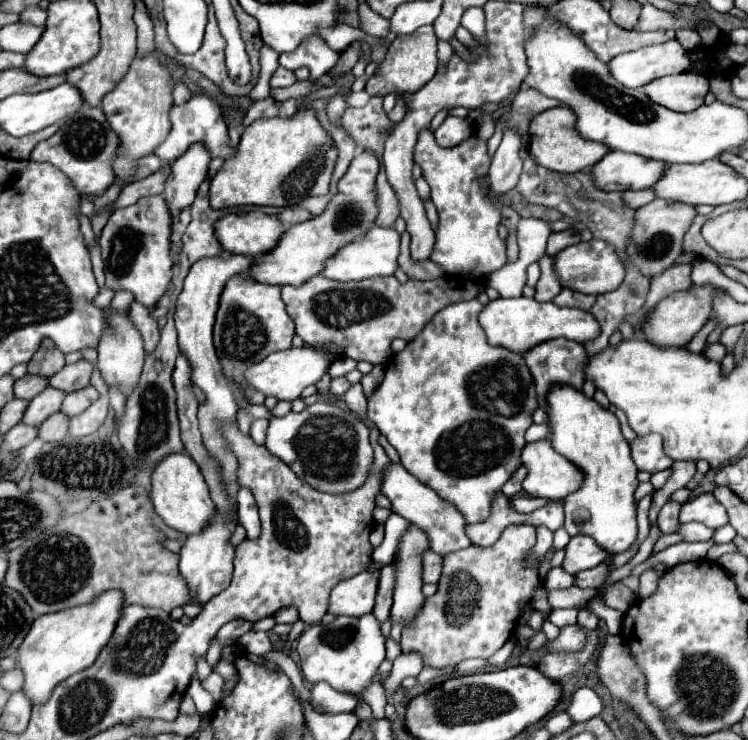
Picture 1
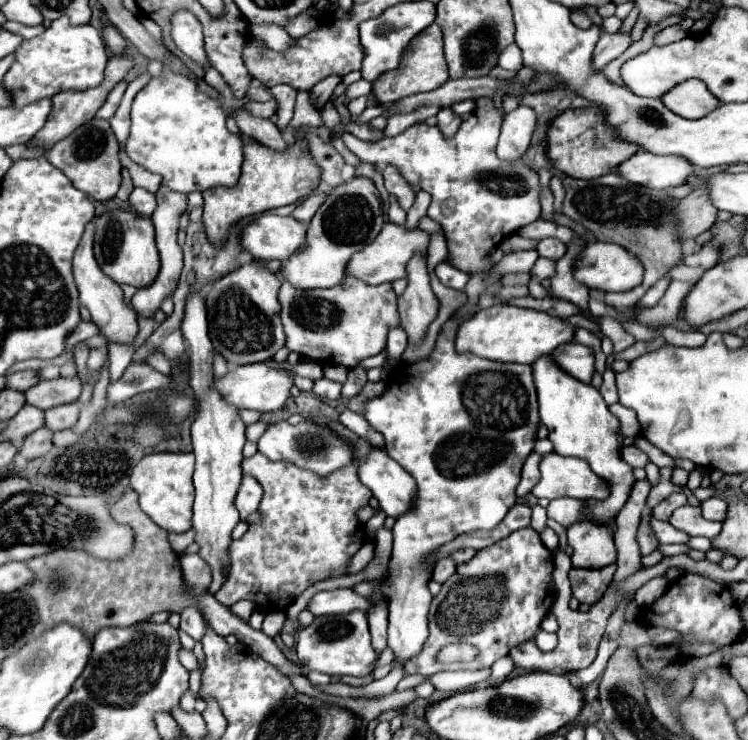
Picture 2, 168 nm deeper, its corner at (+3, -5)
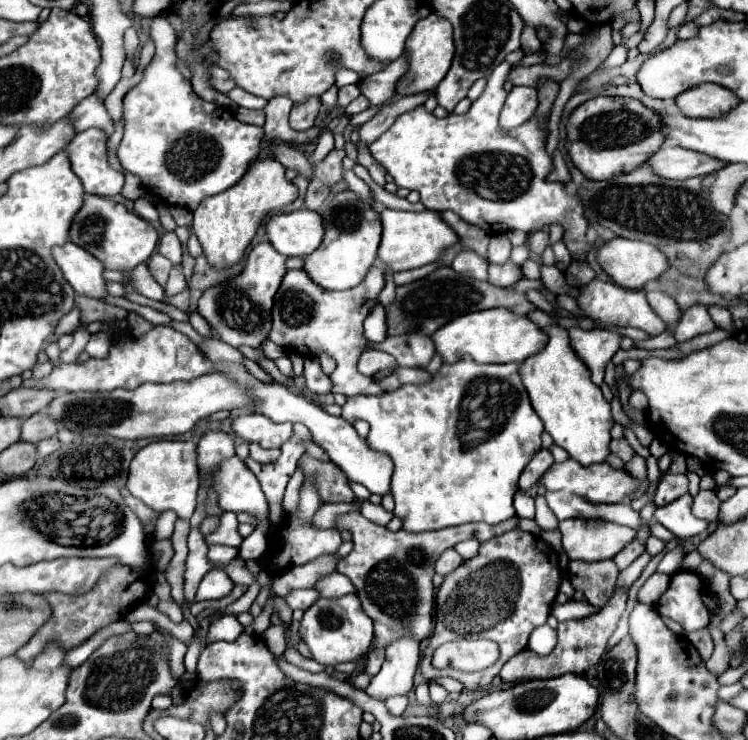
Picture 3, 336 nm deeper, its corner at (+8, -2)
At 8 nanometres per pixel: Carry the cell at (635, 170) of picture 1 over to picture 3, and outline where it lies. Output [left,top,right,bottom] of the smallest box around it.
[647,146,725,180]

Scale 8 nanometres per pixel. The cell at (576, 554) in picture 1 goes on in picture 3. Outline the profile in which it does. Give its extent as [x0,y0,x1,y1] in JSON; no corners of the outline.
[559,518,635,560]

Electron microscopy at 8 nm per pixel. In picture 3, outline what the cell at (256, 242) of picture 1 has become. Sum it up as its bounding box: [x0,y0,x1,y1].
[267,210,323,256]

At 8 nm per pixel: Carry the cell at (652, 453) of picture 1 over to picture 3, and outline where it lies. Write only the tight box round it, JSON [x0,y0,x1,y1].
[609,438,635,462]

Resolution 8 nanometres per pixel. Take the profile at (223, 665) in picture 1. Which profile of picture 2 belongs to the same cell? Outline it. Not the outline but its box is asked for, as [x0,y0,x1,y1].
[180,607,207,641]

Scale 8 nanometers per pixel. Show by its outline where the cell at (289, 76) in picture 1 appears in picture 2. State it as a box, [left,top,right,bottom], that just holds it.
[272,85,296,129]

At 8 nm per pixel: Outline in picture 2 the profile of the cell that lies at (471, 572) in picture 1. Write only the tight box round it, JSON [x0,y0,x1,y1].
[404,529,556,675]

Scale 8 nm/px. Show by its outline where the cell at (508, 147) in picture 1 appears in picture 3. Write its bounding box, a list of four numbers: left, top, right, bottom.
[499,86,537,132]

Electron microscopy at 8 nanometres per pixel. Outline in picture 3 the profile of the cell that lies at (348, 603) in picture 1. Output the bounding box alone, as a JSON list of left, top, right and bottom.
[283,588,319,610]

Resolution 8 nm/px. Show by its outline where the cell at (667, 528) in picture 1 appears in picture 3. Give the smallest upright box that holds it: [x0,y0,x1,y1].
[655,472,687,506]

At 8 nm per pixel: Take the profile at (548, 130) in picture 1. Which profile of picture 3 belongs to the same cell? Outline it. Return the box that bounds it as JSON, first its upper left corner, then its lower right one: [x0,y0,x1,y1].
[567,96,665,180]

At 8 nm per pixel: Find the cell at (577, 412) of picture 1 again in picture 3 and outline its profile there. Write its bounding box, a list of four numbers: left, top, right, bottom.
[519,324,613,466]

